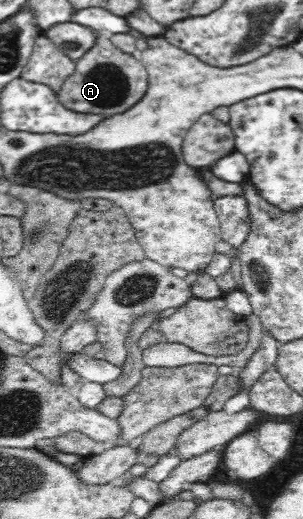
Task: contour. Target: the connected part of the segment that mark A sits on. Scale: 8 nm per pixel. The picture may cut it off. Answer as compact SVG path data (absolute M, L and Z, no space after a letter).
M96 32L94 47L75 62L74 73L65 79L57 94L60 103L70 111L108 117L128 111L144 97L148 87L148 72L139 62L137 55L130 55L118 49L107 33Z

